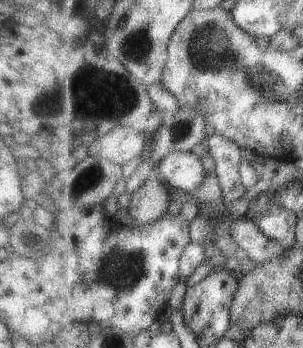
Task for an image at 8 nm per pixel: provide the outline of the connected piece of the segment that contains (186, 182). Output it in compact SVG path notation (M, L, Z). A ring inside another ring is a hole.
M176 151L170 153L157 170L174 193L191 195L199 189L206 177L202 161L192 152Z

